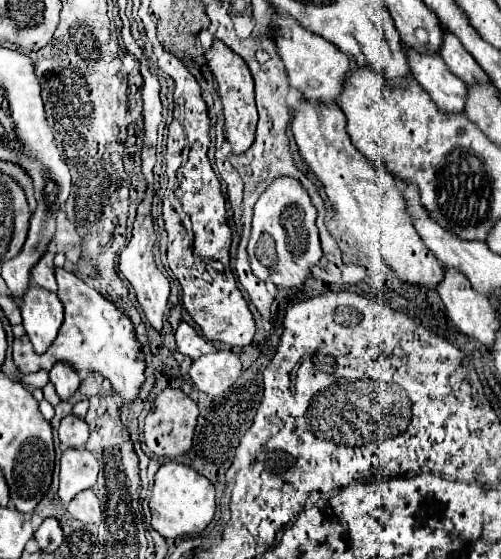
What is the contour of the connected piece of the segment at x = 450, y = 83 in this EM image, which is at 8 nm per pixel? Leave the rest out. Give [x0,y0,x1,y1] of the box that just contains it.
[406,50,466,114]

